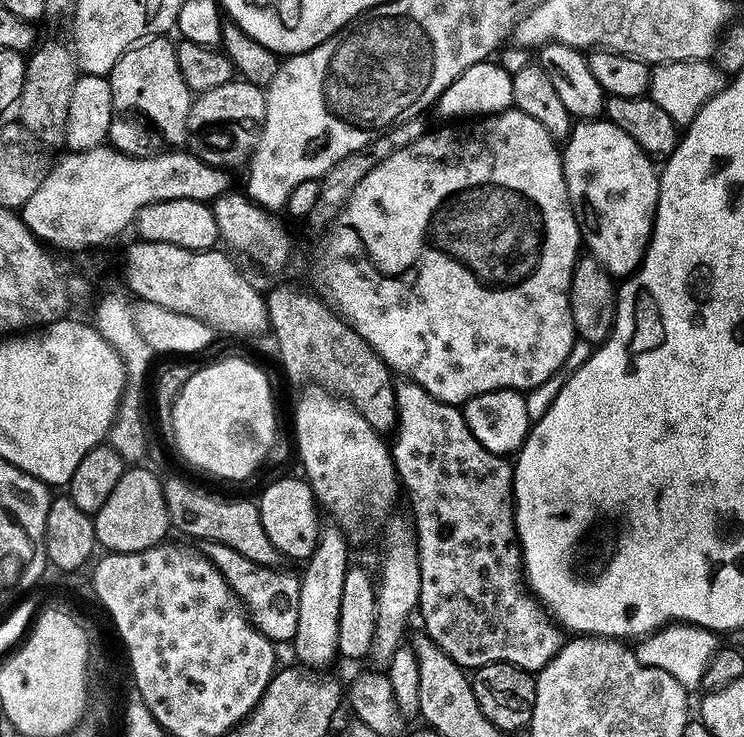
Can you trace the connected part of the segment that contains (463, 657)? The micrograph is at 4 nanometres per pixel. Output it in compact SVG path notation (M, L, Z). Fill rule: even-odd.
M407 378L401 379L394 389L398 415L394 425L396 441L391 441L390 451L393 461L412 460L412 468L399 469L398 480L412 503L411 519L420 520L414 531L420 563L418 620L420 616L424 623L422 631L465 670L502 662L533 674L541 672L556 656L558 630L522 579L512 499L513 465L509 461L507 464L501 453L486 450L474 438L457 405L434 398ZM428 448L445 448L448 452L437 460L428 460Z

